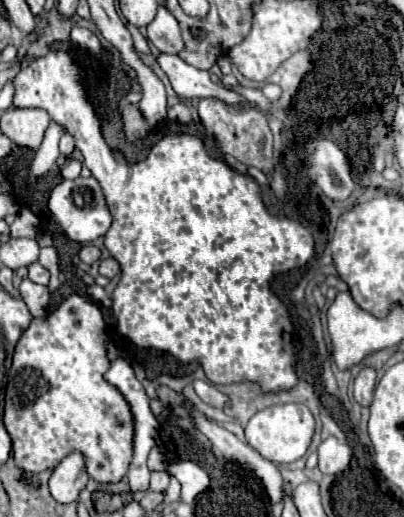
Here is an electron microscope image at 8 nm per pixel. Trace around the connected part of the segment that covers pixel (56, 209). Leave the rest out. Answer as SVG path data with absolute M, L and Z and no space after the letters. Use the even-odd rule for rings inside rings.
M79 176L75 180L63 180L61 184L57 184L49 196L49 210L57 224L61 226L61 230L79 244L89 244L95 238L103 236L113 222L103 190L95 178Z

